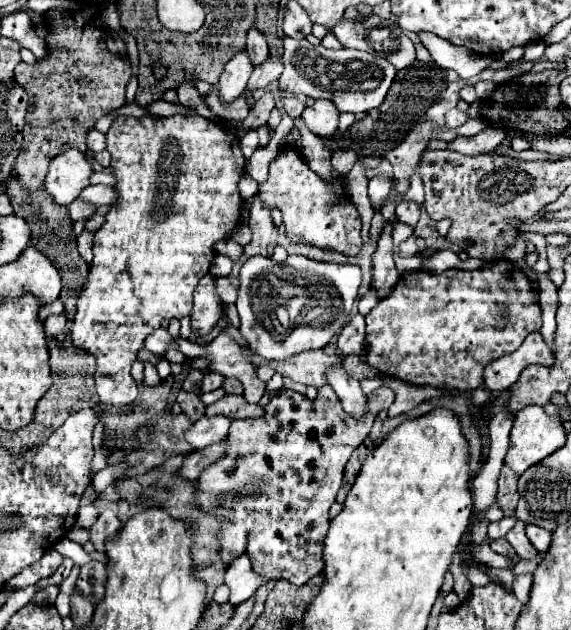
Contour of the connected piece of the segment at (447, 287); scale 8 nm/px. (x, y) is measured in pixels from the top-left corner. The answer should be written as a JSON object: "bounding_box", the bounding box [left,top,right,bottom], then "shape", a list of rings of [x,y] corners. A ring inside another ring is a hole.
{"bounding_box":[364,260,540,390],"shape":[[[498,260],[472,272],[458,268],[450,268],[440,274],[416,270],[402,274],[396,290],[392,290],[388,298],[382,298],[366,316],[364,360],[378,372],[414,386],[432,386],[442,390],[476,390],[484,384],[484,370],[488,362],[494,362],[504,354],[512,354],[524,342],[524,338],[530,332],[540,330],[540,326],[540,306],[534,290],[522,268],[512,262]],[[502,308],[510,310],[510,324],[498,318]]]}

